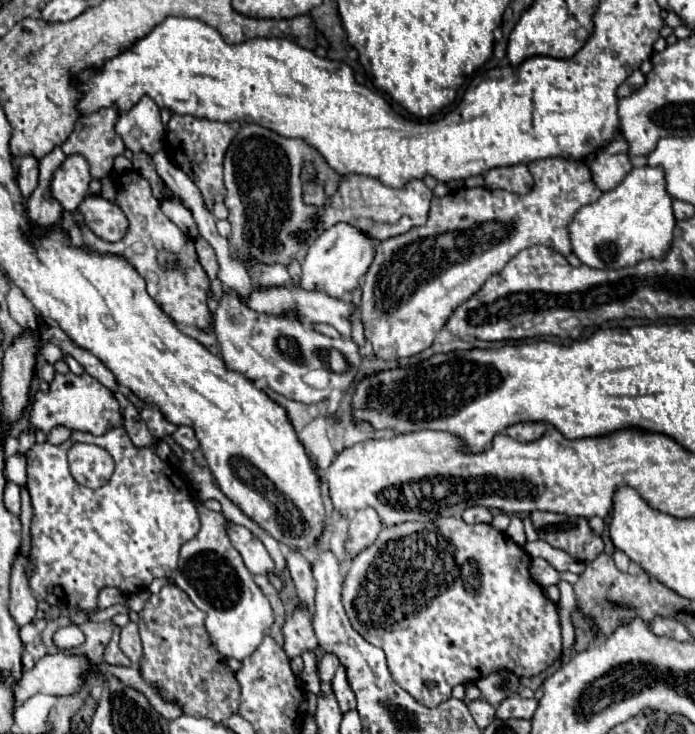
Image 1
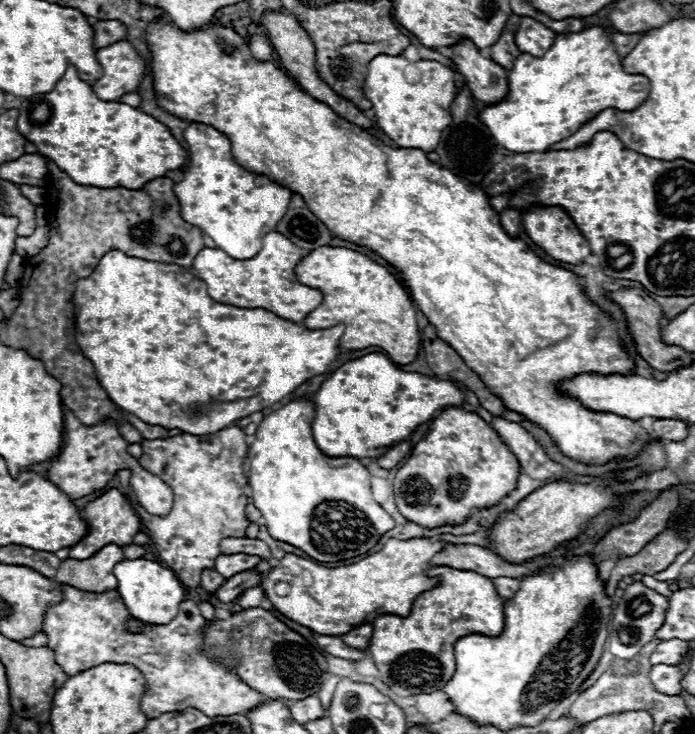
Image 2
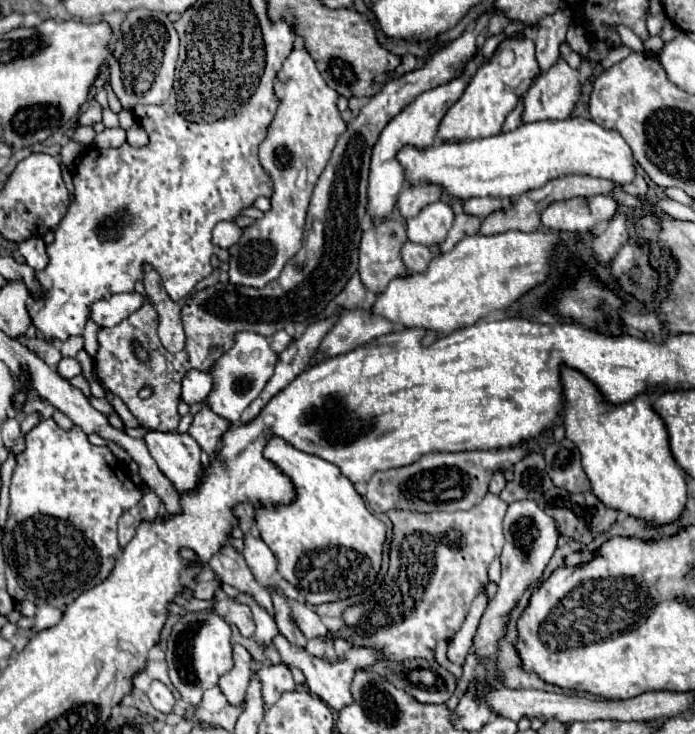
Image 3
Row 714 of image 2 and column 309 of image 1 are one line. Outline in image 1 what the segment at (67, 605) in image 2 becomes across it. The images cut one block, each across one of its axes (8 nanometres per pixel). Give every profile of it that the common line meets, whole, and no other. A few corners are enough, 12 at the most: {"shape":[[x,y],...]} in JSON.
{"shape":[[244,124],[224,156],[236,256],[288,266],[314,208],[302,160],[304,140]]}

